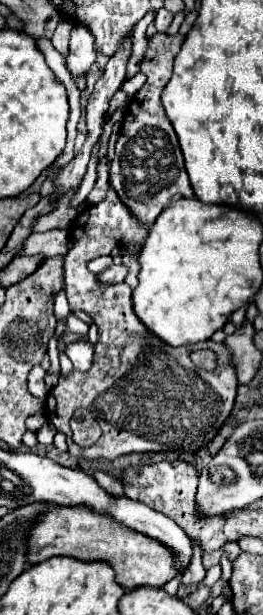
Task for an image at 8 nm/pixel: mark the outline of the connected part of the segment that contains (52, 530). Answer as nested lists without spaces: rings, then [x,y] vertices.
[[[54,505],[46,511],[46,517],[30,529],[30,565],[46,561],[50,557],[72,557],[78,561],[104,561],[114,569],[114,581],[122,585],[124,589],[134,587],[162,587],[172,577],[180,577],[180,573],[174,569],[174,559],[170,551],[158,541],[136,533],[128,529],[126,525],[116,523],[114,519],[94,513],[92,509],[70,509]]]

